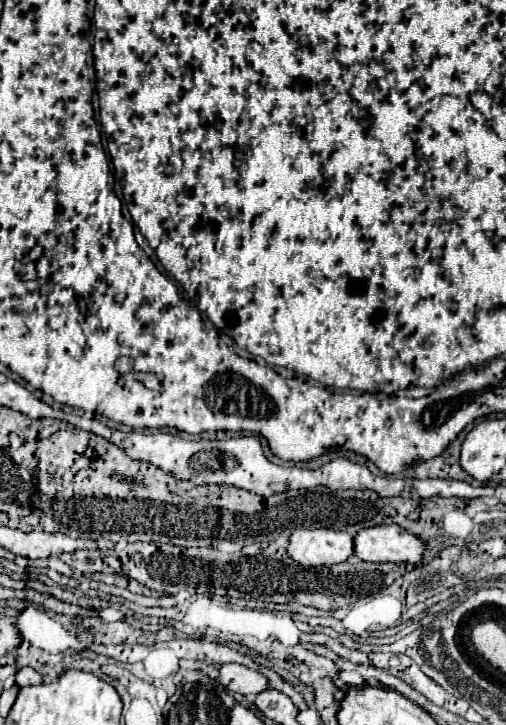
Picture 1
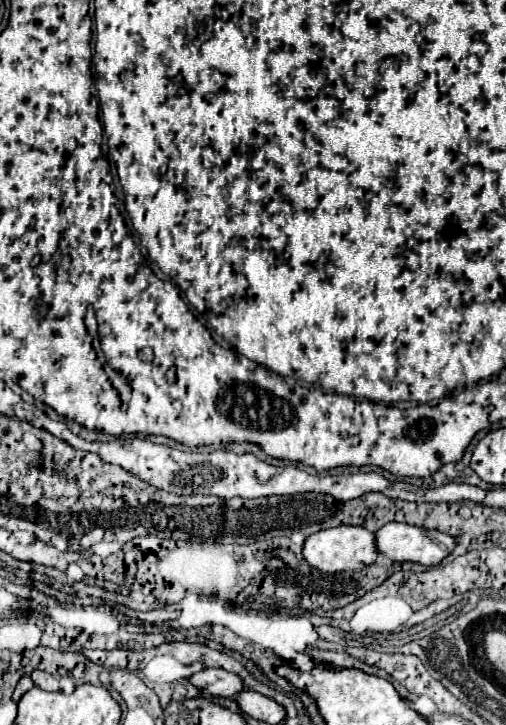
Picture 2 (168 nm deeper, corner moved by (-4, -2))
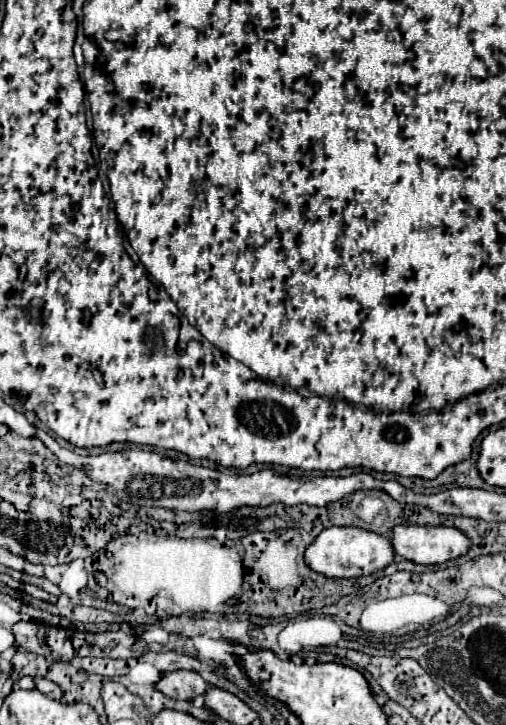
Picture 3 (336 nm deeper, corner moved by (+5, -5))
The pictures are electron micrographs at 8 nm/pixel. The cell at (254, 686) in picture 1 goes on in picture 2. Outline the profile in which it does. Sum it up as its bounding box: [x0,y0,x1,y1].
[190,669,246,699]

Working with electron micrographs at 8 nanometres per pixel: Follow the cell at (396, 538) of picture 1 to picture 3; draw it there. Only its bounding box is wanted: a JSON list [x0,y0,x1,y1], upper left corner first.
[393,526,471,564]

